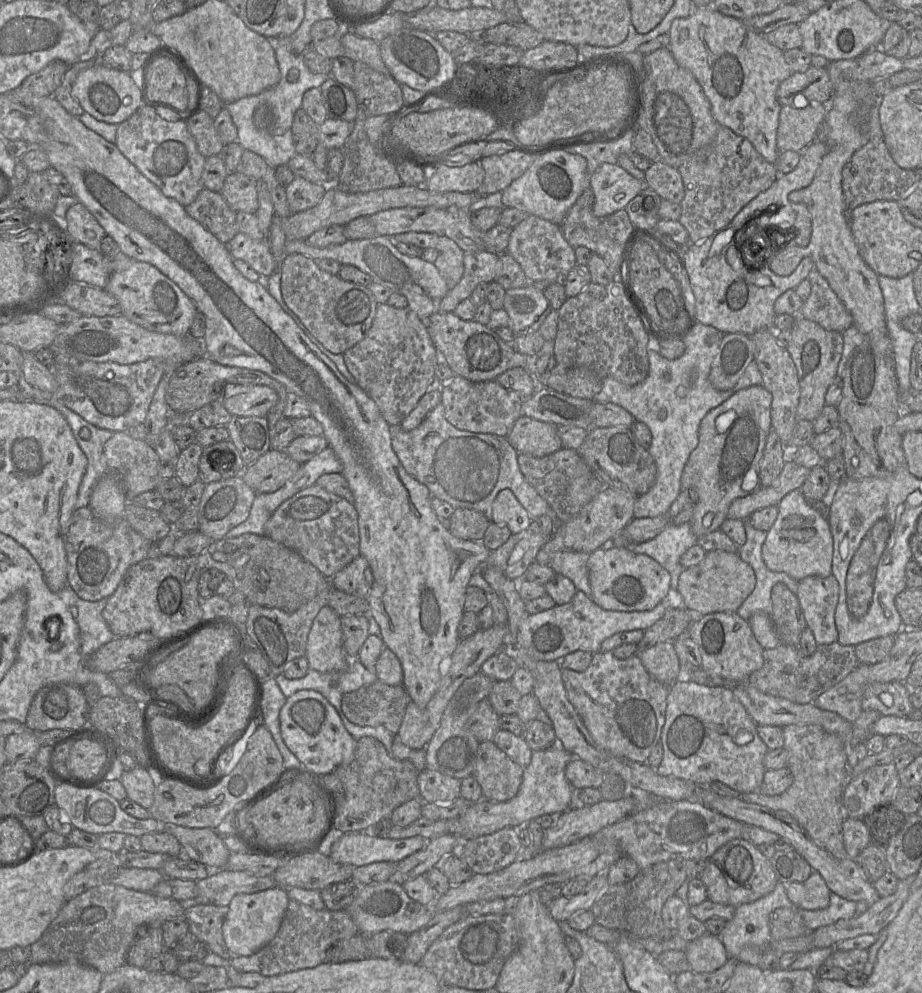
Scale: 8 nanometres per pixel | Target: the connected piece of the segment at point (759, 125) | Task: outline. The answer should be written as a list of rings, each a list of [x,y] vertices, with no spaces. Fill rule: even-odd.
[[[712,6],[694,7],[688,17],[674,19],[669,37],[670,52],[676,62],[690,71],[700,84],[711,104],[711,113],[716,122],[749,140],[767,162],[775,164],[779,156],[776,137],[782,107],[776,99],[776,91],[779,85],[793,73],[784,58],[784,52],[743,21],[725,16]]]

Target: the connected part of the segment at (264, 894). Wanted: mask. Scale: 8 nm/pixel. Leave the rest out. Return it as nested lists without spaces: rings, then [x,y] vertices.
[[[280,887],[236,894],[228,905],[228,913],[222,926],[223,938],[232,958],[250,956],[268,944],[280,928],[288,902],[287,890]]]

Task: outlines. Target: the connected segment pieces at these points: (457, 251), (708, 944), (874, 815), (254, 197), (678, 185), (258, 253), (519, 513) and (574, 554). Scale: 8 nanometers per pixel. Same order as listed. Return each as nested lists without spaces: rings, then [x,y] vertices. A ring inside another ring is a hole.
[[[440,236],[435,248],[438,250],[438,257],[433,264],[450,290],[463,276],[465,252],[447,236]]]
[[[710,933],[690,941],[685,954],[690,971],[696,973],[714,972],[728,960],[728,954],[719,937]]]
[[[888,803],[876,806],[862,819],[869,829],[872,843],[886,847],[890,839],[903,827],[906,814]]]
[[[239,171],[226,177],[220,193],[229,207],[236,212],[255,214],[259,207],[257,180]]]
[[[657,159],[645,171],[645,183],[662,200],[680,204],[684,198],[684,185],[678,170]]]
[[[239,232],[225,244],[234,259],[248,263],[262,278],[268,278],[279,267],[265,242]]]
[[[510,489],[498,492],[491,506],[491,522],[505,525],[516,534],[527,529],[532,520]]]
[[[577,551],[557,552],[549,566],[558,573],[569,578],[577,588],[591,597],[592,589],[589,581],[587,562],[590,553]]]

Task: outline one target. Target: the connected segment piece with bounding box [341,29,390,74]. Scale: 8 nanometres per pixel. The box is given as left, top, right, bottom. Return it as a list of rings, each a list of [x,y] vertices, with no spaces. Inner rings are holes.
[[[344,29],[341,43],[348,58],[360,61],[382,74],[390,74],[380,52],[379,42],[372,39],[362,38]]]

